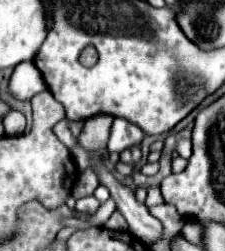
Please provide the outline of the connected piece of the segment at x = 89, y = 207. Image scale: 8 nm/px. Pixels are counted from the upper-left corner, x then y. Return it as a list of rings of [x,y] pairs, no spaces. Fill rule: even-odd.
[[[89,195],[89,197],[83,197],[83,199],[79,199],[75,209],[77,209],[79,213],[85,213],[85,215],[93,215],[93,213],[99,209],[99,205],[101,205],[101,203],[97,203],[97,199],[95,199],[93,195]]]

